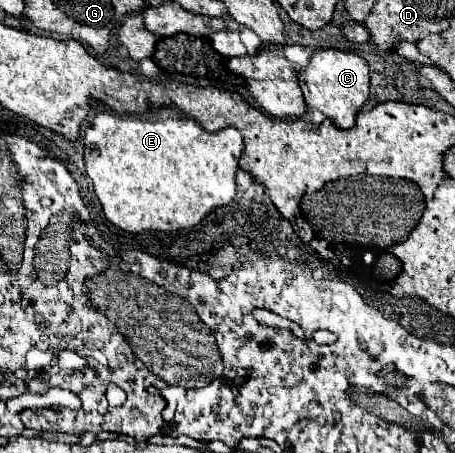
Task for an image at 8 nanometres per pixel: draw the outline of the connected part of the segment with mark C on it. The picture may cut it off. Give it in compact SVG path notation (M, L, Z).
M338 49L314 51L308 67L298 77L300 77L300 87L304 93L306 107L310 111L318 109L340 129L350 129L356 121L356 115L368 101L368 85L370 85L368 63L354 53L344 53Z

